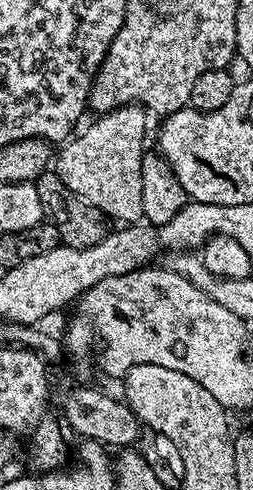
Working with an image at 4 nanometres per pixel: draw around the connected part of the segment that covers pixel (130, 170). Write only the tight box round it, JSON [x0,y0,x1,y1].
[53,103,148,222]

